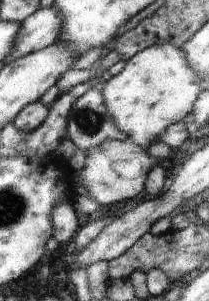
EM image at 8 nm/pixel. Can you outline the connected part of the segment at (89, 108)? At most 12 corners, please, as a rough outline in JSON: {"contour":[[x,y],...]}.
{"contour":[[89,88],[68,115],[67,138],[85,155],[129,140],[113,125],[102,92]]}

